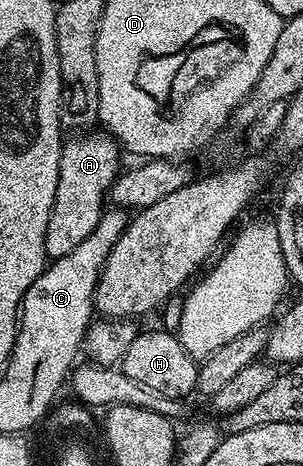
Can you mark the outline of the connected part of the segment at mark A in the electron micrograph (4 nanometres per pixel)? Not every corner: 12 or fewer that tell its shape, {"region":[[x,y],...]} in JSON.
{"region":[[103,131],[61,151],[45,231],[48,258],[69,255],[97,227],[121,172]]}

